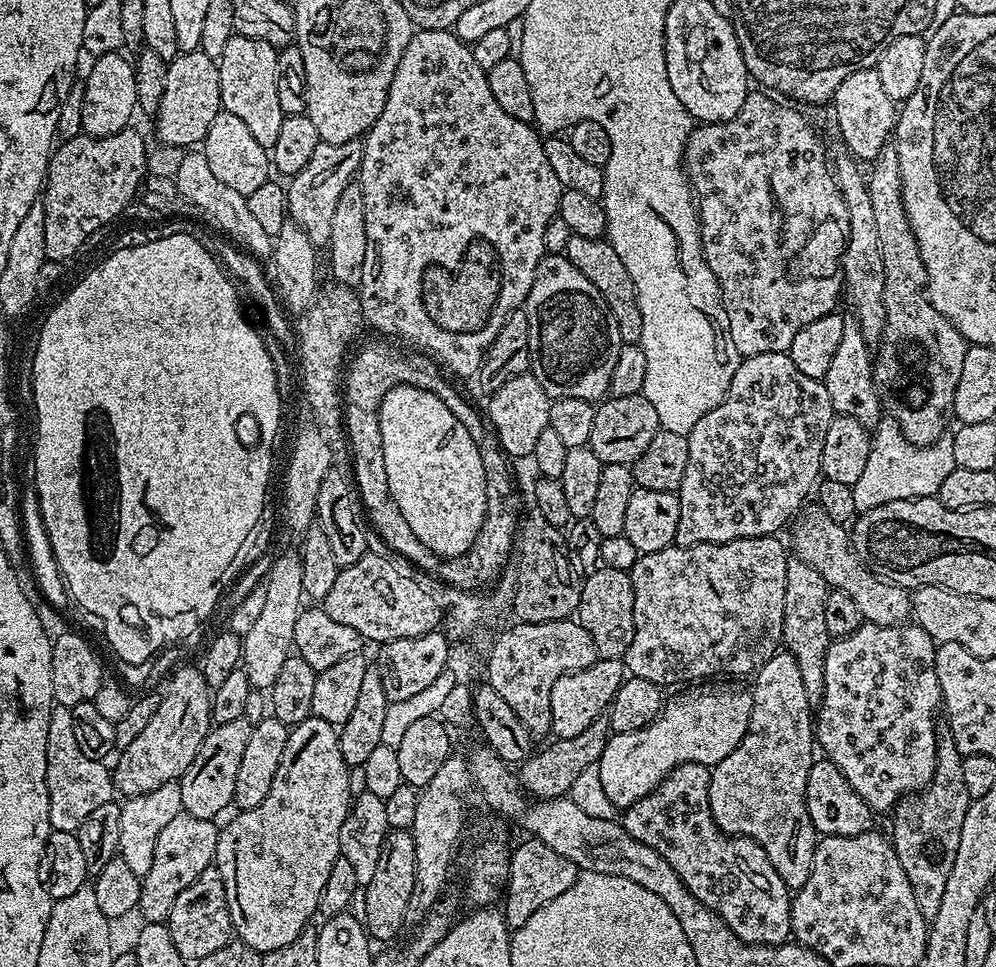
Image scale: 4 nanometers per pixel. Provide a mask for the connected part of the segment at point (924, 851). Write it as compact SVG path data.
M951 738L937 739L936 769L930 782L920 791L899 800L890 816L892 849L898 854L898 862L902 862L902 870L906 870L906 878L910 878L910 886L914 890L914 902L918 902L918 910L922 910L926 918L938 914L942 894L946 891L946 882L950 879L950 870L954 870L954 854L958 854L958 838L962 838L962 821L966 818L966 810L973 802L966 790L966 781L962 775L963 761L964 757L954 746Z

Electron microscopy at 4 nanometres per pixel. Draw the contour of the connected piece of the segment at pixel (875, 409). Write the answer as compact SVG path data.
M848 314L843 319L842 342L830 361L830 370L826 370L823 382L830 394L833 413L857 419L867 430L874 430L882 419L882 401L879 392L876 391L876 383L872 381L874 356L855 315Z

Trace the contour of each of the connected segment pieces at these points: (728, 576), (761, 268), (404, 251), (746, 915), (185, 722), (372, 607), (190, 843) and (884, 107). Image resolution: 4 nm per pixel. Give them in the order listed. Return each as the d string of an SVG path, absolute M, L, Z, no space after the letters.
M779 535L751 536L721 544L699 544L685 548L673 546L657 552L646 552L638 557L630 573L634 586L634 642L630 642L630 650L626 650L626 654L622 657L625 669L631 675L646 678L646 682L654 682L661 686L667 686L667 684L688 686L693 682L704 682L709 678L723 677L720 676L723 672L728 675L725 676L728 678L751 677L778 651L784 639L782 622L784 621L784 599L786 598L786 566L790 559L790 552L785 541L783 544L780 539Z
M764 90L749 91L746 102L742 102L742 110L734 114L734 118L723 120L717 124L701 123L693 127L684 147L684 173L688 175L688 183L692 185L696 210L700 217L700 242L702 254L706 258L706 266L714 270L714 278L720 287L720 296L724 299L724 309L728 315L728 333L730 342L734 342L734 350L738 350L741 358L767 352L787 352L790 342L794 342L794 334L806 326L806 322L814 322L814 318L822 318L826 314L837 311L836 303L842 300L842 280L838 275L838 250L843 249L848 231L848 211L846 202L838 190L835 178L832 177L829 157L824 157L824 148L816 137L814 129L807 120L795 112L787 103L781 102L775 95Z
M425 28L413 31L402 54L402 62L398 62L398 70L394 70L394 78L386 94L386 106L382 106L382 114L378 114L363 141L358 183L366 205L366 262L362 266L362 282L358 291L367 327L377 328L400 340L409 340L413 349L435 358L453 377L475 377L480 371L485 350L490 342L494 342L494 334L502 330L502 322L506 322L514 309L528 299L530 286L534 286L534 274L546 255L542 234L560 210L564 187L558 182L554 170L550 170L550 162L546 162L541 133L532 124L510 118L510 114L498 106L494 94L490 94L487 71L474 62L471 47L456 37L455 31Z
M679 764L673 772L666 774L666 778L662 778L662 782L658 782L658 786L654 786L654 790L650 790L650 794L646 794L644 798L638 798L638 802L623 809L622 823L624 828L630 834L630 838L638 838L638 842L642 842L642 846L656 850L662 858L666 858L666 862L670 862L670 866L674 868L674 874L678 874L678 878L682 880L686 890L690 890L690 894L694 894L694 898L698 898L700 904L705 904L711 912L720 915L722 922L726 922L726 926L730 926L730 930L734 930L734 934L738 934L738 938L742 938L742 942L747 944L783 944L792 936L792 896L790 889L784 885L782 878L778 878L778 870L774 870L770 858L766 858L766 850L762 850L762 846L758 846L758 842L754 842L748 836L730 836L716 825L710 814L711 777L709 765Z
M177 667L167 677L168 689L163 689L161 702L158 710L155 711L154 718L150 719L150 722L142 728L138 738L131 742L130 746L119 750L118 755L115 757L115 760L117 759L116 768L114 764L114 767L111 769L112 782L115 791L119 795L121 792L121 797L127 798L138 794L146 794L171 780L179 781L185 770L190 766L190 762L194 762L202 742L207 738L210 729L213 727L212 697L203 671L199 667L184 667Z
M367 551L358 562L346 564L341 567L338 578L334 578L334 586L330 586L330 594L322 601L322 606L330 618L343 622L346 626L358 630L361 641L376 640L377 645L385 644L398 638L414 638L427 632L433 631L436 624L441 623L442 608L436 605L436 600L415 580L412 576L407 576L404 572L396 569L395 559L387 560L387 555L379 552Z
M186 811L174 814L174 819L162 829L162 834L158 834L158 843L154 845L154 862L150 866L150 870L146 870L146 874L140 881L140 907L138 912L139 915L144 915L143 919L147 923L165 923L174 902L178 899L178 894L182 894L182 890L186 890L186 886L190 886L190 882L194 882L194 878L198 878L198 874L202 874L202 870L213 867L219 837L220 828L216 820L194 818L194 814Z
M875 68L854 70L854 74L850 74L842 86L838 86L836 95L830 101L830 108L836 111L836 128L849 148L845 149L857 161L874 162L889 147L896 127L898 104L886 94Z

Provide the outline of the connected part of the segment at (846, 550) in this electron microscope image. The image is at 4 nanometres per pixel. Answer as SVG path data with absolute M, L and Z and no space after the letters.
M809 503L791 521L791 528L790 548L795 559L814 566L814 570L818 570L818 574L822 574L822 578L828 583L829 589L850 594L850 599L858 605L865 622L878 626L894 626L905 623L912 616L912 592L900 584L881 580L871 572L852 549L849 529L834 522L834 518L821 510L819 504Z

